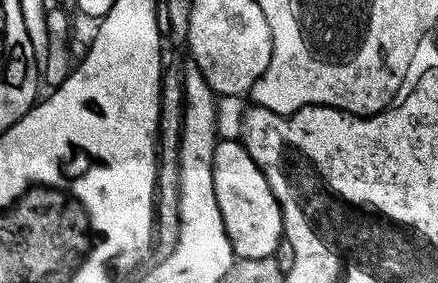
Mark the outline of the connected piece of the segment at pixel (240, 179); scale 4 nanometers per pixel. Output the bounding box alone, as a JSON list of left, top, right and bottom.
[213,138,283,260]

